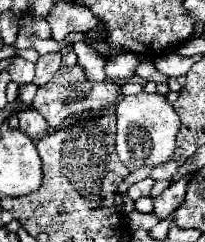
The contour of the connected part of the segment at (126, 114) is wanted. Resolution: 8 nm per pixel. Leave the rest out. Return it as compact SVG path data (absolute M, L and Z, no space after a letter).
M140 91L130 97L122 97L116 105L118 133L116 133L116 153L120 161L130 169L128 181L122 183L122 189L146 179L156 165L166 163L176 145L176 135L180 129L180 117L176 115L172 103L160 93Z

